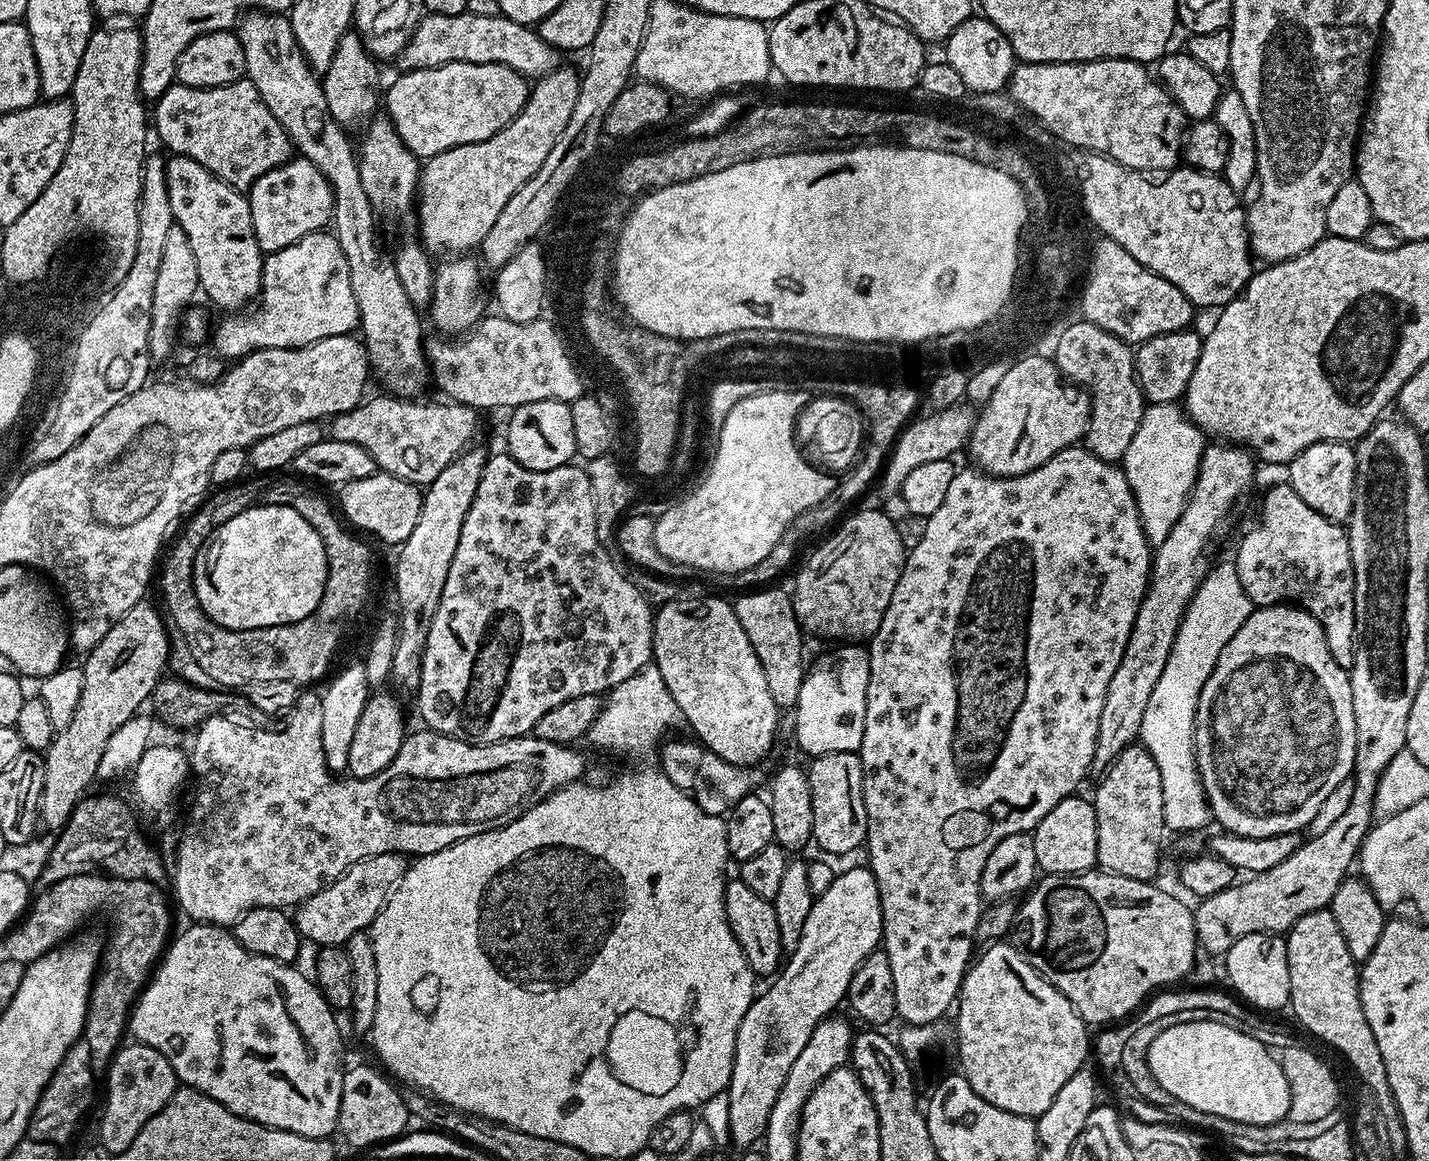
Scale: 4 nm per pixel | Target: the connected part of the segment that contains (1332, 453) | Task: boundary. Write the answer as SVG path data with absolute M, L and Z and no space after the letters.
M1331 440L1318 442L1302 454L1298 454L1286 465L1287 483L1310 506L1318 510L1327 520L1347 521L1354 506L1354 486L1356 485L1356 449L1351 443Z

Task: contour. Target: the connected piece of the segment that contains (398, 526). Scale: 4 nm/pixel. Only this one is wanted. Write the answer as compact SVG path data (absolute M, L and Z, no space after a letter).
M377 470L370 478L358 478L358 482L343 485L339 492L343 519L348 524L352 523L353 529L361 528L388 544L399 546L406 538L410 538L414 526L418 526L418 514L422 510L422 488L419 484L411 484L388 472Z

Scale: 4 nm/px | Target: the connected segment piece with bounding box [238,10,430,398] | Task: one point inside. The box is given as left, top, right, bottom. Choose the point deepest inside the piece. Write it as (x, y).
(395, 341)

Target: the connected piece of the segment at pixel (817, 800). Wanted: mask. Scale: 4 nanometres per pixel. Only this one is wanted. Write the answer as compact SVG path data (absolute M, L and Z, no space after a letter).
M855 752L822 754L807 765L810 798L814 802L812 839L829 857L844 856L865 843L868 819L864 805L864 767Z

